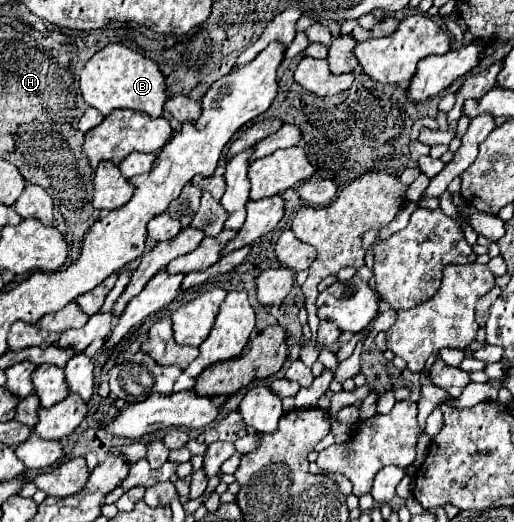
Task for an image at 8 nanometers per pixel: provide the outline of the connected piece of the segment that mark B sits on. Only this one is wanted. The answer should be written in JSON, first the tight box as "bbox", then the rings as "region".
{"bbox":[80,44,168,118],"region":[[[108,44],[86,62],[80,74],[80,92],[84,102],[96,108],[102,116],[108,116],[116,108],[132,108],[158,118],[162,116],[164,102],[168,98],[164,76],[160,74],[158,66],[124,44]]]}

